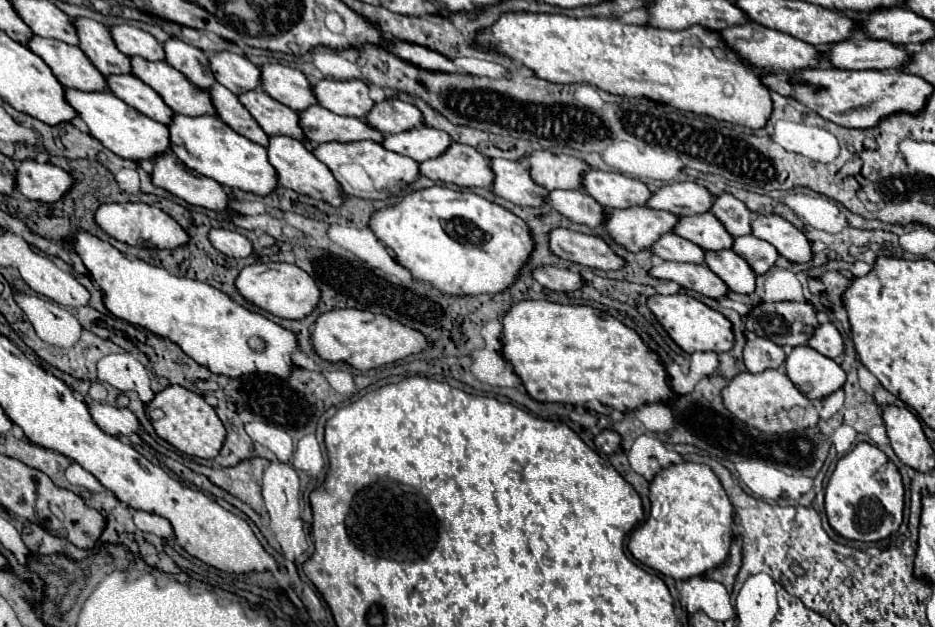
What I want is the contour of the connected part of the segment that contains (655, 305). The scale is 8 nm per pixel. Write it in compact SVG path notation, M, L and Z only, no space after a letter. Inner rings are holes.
M678 293L678 295L652 295L648 299L650 311L656 315L656 319L664 325L668 335L686 351L714 351L714 353L726 353L730 347L734 347L734 331L732 323L716 309L710 309L702 301Z

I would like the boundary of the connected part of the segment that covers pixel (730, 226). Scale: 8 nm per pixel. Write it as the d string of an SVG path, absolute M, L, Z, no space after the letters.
M720 195L714 201L712 213L724 223L724 227L734 235L734 237L742 237L742 235L750 235L750 223L754 213L736 197L732 195Z

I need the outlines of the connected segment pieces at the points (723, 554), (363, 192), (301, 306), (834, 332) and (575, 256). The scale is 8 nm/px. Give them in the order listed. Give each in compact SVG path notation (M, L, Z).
M680 463L662 469L650 483L650 503L650 517L628 539L628 551L634 559L674 579L704 575L726 561L734 507L708 465Z
M354 141L354 143L322 143L312 151L322 163L326 163L342 189L348 195L362 199L386 199L388 195L400 195L402 189L414 183L418 175L418 161L398 155L394 151L386 151L382 145L374 141Z
M290 263L248 265L240 271L240 275L236 279L236 287L256 307L260 307L276 317L284 317L284 319L308 317L322 299L322 293L318 291L318 285L314 283L314 279L310 279L310 275L306 275L306 271L302 271L300 267L294 267Z
M824 323L820 325L812 339L808 341L808 345L812 349L816 349L818 353L830 357L830 359L836 359L836 357L842 357L844 355L844 341L842 341L842 333L832 325L832 323Z
M562 227L552 229L550 249L562 259L568 259L586 267L596 267L602 271L622 269L626 265L626 261L620 255L616 255L602 237L576 233Z

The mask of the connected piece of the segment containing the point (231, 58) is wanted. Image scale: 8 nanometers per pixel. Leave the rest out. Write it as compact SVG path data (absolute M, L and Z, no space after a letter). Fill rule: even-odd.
M218 53L210 57L210 69L218 83L228 87L232 93L240 95L242 91L254 91L260 87L260 71L246 57L234 53Z

